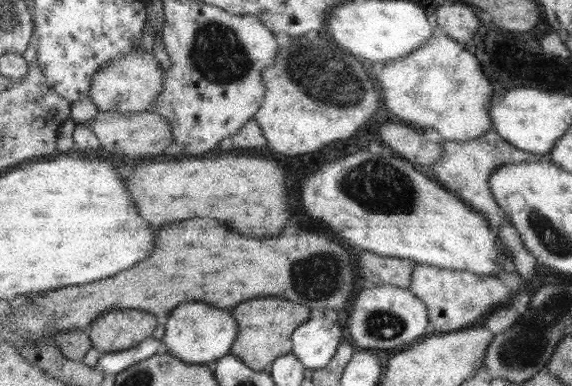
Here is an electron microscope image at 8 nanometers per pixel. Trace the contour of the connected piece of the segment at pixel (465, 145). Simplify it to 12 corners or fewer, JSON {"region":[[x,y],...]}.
{"region":[[494,130],[441,141],[434,180],[482,215],[509,219],[490,195],[500,165],[549,161]]}

